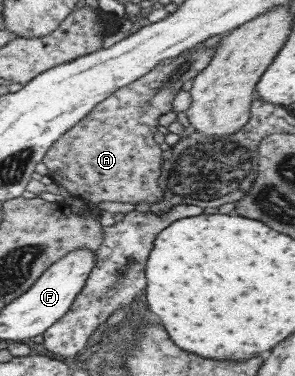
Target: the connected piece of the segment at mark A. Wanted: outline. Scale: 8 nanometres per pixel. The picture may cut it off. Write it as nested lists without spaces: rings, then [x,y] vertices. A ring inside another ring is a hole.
[[[215,46],[201,49],[190,48],[190,51],[170,58],[170,63],[154,66],[142,77],[116,89],[107,99],[96,104],[77,124],[74,124],[47,148],[41,159],[46,166],[47,176],[53,183],[64,187],[69,195],[91,203],[112,201],[112,203],[146,203],[148,206],[158,203],[162,199],[162,190],[158,187],[158,175],[160,175],[163,160],[162,150],[152,140],[152,134],[158,125],[158,117],[168,113],[170,103],[180,91],[182,83],[192,79],[208,65],[214,49]]]

